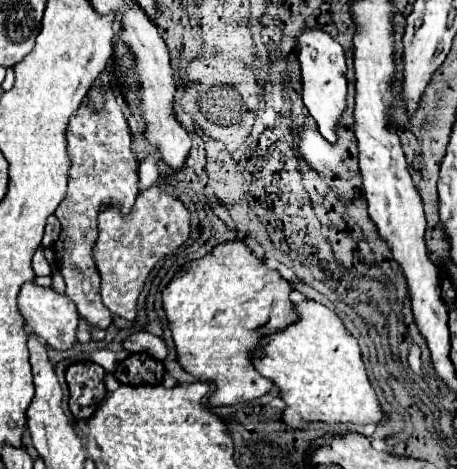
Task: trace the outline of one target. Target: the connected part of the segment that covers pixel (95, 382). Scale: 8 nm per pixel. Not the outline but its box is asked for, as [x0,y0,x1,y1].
[65,361,107,419]

